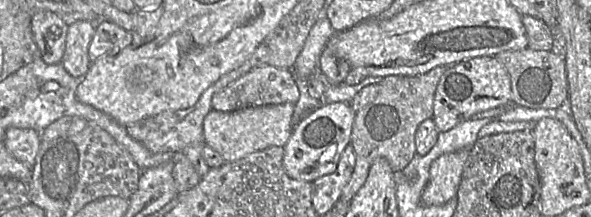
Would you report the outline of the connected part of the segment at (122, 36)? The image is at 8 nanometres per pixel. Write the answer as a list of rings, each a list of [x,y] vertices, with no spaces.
[[[101,20],[96,24],[95,35],[89,46],[89,57],[93,62],[110,51],[123,49],[135,43],[135,33],[119,25]]]

